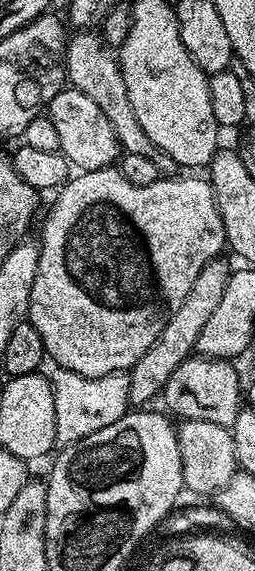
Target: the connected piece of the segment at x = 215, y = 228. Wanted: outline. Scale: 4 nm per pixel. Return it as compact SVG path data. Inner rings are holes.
M109 168L106 170L85 170L69 177L68 181L60 187L55 195L56 203L44 222L44 231L38 237L40 255L38 256L38 270L34 276L34 284L30 292L30 304L28 305L27 321L31 322L34 328L38 328L38 336L42 336L44 353L49 359L52 358L61 370L69 370L78 373L82 377L98 378L110 373L120 371L128 372L136 361L145 356L150 347L159 339L161 332L171 317L178 312L186 294L190 292L190 286L202 272L204 265L219 259L220 249L225 249L224 225L222 216L216 207L212 184L207 177L180 178L181 176L161 176L154 184L147 188L134 188L130 180L123 178L119 169Z

